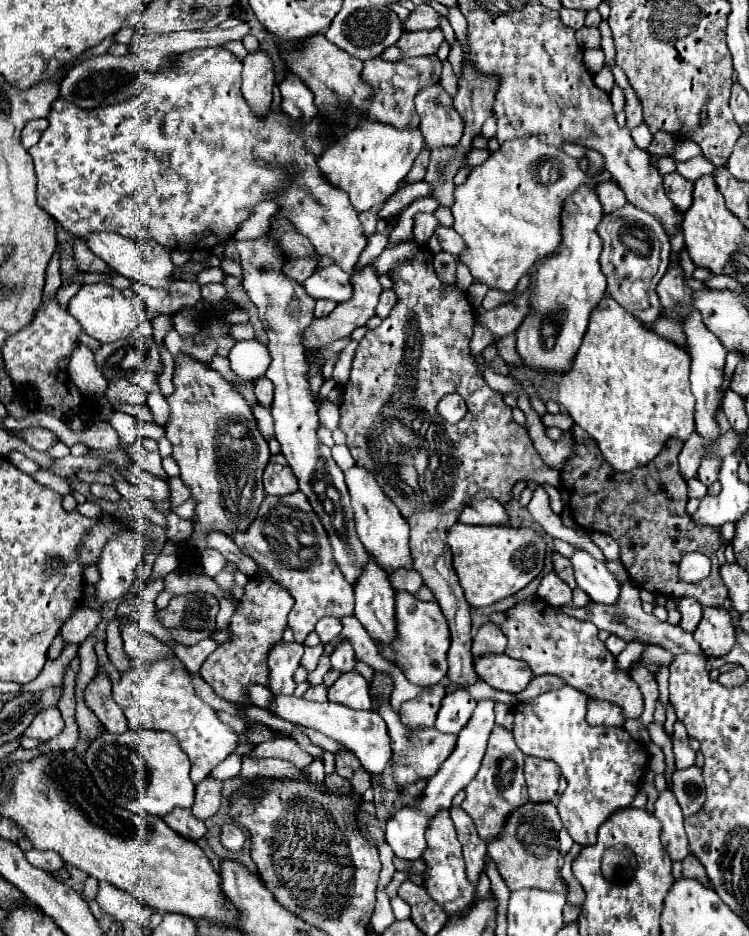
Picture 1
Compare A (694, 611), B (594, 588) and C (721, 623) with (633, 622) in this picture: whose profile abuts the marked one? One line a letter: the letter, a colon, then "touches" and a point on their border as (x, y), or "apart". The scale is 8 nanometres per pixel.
A: touches (684, 629)
B: touches (608, 604)
C: touches (698, 645)

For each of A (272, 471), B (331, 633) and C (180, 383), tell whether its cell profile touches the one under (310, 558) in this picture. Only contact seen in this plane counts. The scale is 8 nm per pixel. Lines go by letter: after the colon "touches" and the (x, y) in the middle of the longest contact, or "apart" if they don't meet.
A: touches (282, 495)
B: touches (323, 617)
C: touches (253, 521)

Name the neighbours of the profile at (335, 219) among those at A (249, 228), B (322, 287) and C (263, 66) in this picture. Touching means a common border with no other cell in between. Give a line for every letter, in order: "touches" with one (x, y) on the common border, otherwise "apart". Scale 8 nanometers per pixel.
A: touches (252, 210)
B: touches (342, 269)
C: touches (244, 97)

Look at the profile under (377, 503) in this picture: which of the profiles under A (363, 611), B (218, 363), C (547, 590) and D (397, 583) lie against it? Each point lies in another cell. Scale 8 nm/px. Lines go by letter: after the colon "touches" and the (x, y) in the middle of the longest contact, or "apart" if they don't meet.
A: touches (378, 564)
B: apart
C: apart
D: touches (400, 568)

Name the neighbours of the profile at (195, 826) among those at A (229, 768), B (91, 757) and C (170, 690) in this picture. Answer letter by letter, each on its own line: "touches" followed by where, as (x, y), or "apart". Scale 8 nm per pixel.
A: apart
B: touches (176, 807)
C: apart

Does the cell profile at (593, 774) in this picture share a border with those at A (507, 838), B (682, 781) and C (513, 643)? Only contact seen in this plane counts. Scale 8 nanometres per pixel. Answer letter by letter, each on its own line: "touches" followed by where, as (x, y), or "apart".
A: touches (559, 815)
B: apart
C: touches (578, 689)

